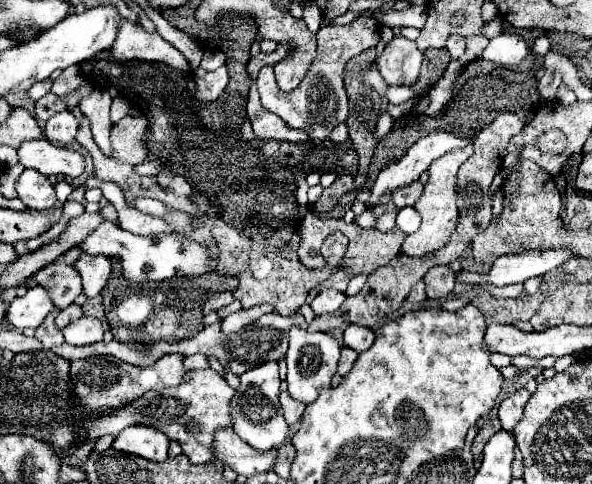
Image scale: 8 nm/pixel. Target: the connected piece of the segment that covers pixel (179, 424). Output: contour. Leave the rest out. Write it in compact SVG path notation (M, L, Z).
M213 369L205 371L191 371L187 379L179 387L161 389L161 391L149 391L141 399L135 399L129 403L129 407L121 407L121 411L101 415L95 421L89 417L83 419L85 435L91 439L103 437L107 433L121 433L129 425L137 423L151 423L153 427L165 431L173 441L177 441L183 449L183 453L191 459L191 463L207 463L213 459L213 443L215 443L215 431L223 427L231 427L231 401L237 395L229 383L219 377Z

